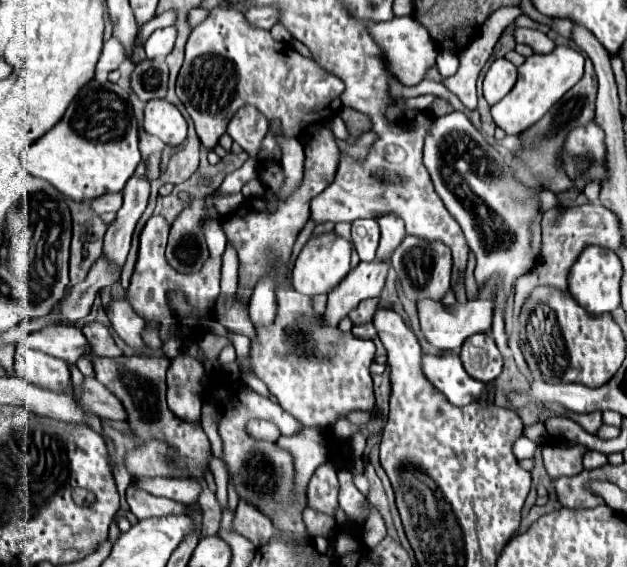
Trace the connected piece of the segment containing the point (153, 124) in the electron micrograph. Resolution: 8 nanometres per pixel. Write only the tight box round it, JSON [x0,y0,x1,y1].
[144,99,186,145]

